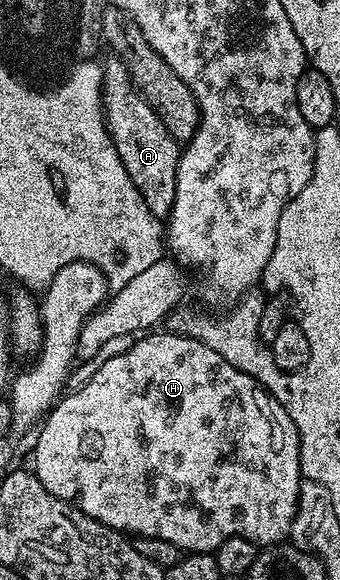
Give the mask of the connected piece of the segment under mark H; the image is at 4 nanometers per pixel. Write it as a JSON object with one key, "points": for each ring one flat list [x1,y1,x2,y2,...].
{"points":[[147,332,136,337,136,342,124,354,115,354,112,358,104,357,84,386,77,387,72,394,64,393,51,407,37,430,39,439,35,442,33,472,49,493,70,502,93,520,127,536,157,536,157,540,169,540,169,544,177,544,181,552,210,554,233,536,241,536,263,548,282,543,291,532,299,499,299,483,303,478,297,424,293,424,285,408,281,408,279,401,264,386,253,380,253,376,233,368,233,364,229,364,229,360,225,360,221,352,213,352,213,348,209,348,204,342,198,342,196,338,187,337,186,334,155,333,159,332]]}

